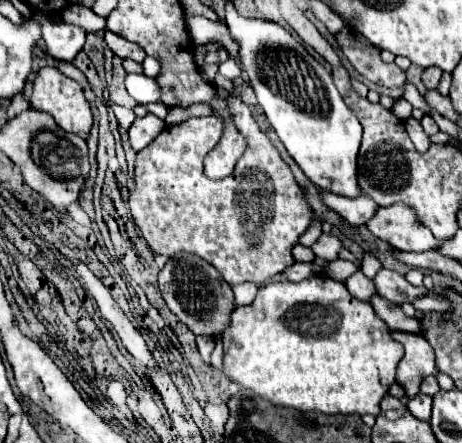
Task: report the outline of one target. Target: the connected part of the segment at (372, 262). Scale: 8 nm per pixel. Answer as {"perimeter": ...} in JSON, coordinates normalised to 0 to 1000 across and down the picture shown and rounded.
{"perimeter":[[[807,573],[786,576],[781,609],[797,628],[807,630],[825,605],[827,596]]]}

